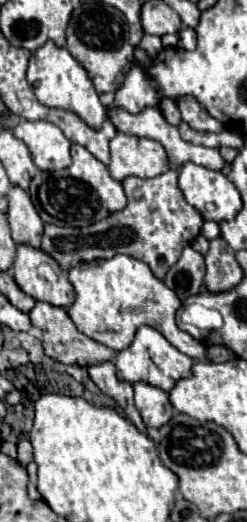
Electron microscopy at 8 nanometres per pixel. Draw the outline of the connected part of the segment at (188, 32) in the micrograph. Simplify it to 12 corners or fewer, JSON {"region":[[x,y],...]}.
{"region":[[185,26],[179,32],[177,47],[195,50],[195,30]]}

